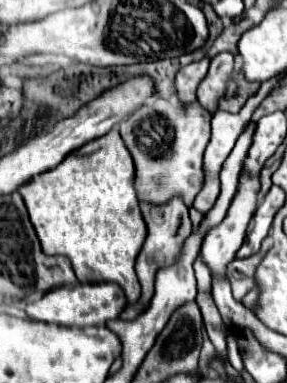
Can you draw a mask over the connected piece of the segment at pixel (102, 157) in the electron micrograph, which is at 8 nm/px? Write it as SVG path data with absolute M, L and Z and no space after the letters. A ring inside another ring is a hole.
M113 129L107 135L93 139L91 143L85 143L83 147L79 147L79 151L71 151L71 155L67 155L55 169L35 175L35 179L27 181L17 191L21 193L27 205L31 223L47 255L69 257L73 271L81 283L115 281L123 287L129 303L135 303L139 299L141 285L137 281L133 265L145 241L147 229L133 189L133 161L119 131Z

